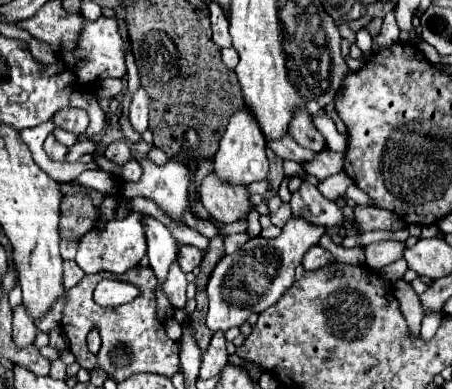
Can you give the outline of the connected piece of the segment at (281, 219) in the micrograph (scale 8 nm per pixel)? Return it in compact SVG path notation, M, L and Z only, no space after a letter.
M283 203L281 207L270 215L271 223L277 227L282 228L292 214L289 203Z

